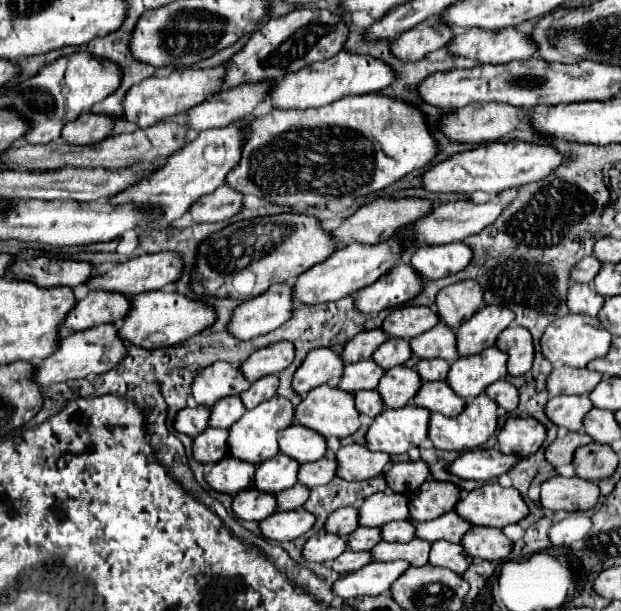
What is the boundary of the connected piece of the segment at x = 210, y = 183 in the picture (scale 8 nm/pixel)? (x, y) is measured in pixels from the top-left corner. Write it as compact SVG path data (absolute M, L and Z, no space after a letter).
M234 122L226 128L214 128L204 130L198 134L198 138L180 148L180 152L174 152L174 156L168 156L166 164L158 170L154 170L150 176L142 178L140 182L124 188L124 192L118 192L116 196L108 198L112 206L124 206L124 204L138 204L138 206L158 206L162 210L162 220L172 222L180 218L204 192L212 192L220 186L224 186L224 178L230 172L232 166L240 160L240 148L242 148L242 126L240 122Z

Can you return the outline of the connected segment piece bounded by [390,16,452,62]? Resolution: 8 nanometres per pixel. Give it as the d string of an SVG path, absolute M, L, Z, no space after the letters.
M436 16L424 20L422 24L406 30L404 34L400 34L392 44L390 44L390 52L404 62L416 62L422 60L424 54L444 48L444 44L448 44L448 40L452 40L452 32L448 32L448 28L444 28L444 24L436 24Z

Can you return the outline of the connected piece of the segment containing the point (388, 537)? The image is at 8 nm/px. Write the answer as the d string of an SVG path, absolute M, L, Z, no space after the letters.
M388 522L382 526L382 540L386 542L408 542L414 538L410 522Z

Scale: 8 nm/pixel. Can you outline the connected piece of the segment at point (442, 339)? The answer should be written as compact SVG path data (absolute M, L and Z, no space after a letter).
M436 324L432 330L414 336L408 340L412 354L418 358L444 358L448 362L458 360L456 358L456 336L446 324Z

